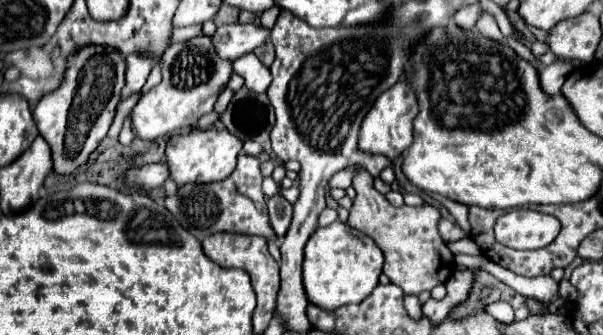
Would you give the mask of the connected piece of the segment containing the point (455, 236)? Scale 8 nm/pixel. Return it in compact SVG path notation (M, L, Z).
M445 218L439 220L439 234L441 234L441 238L443 238L445 242L453 242L453 240L459 240L459 238L465 236L465 232L463 232L455 222L445 220Z

